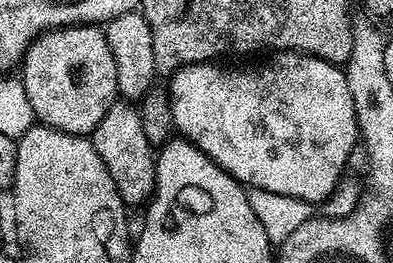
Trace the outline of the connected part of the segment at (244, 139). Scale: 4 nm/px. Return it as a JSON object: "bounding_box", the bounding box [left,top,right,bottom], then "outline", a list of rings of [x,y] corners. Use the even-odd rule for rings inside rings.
{"bounding_box":[168,51,359,205],"outline":[[[279,51],[273,56],[271,63],[263,67],[254,67],[251,71],[233,71],[230,67],[218,67],[217,62],[193,63],[187,67],[181,67],[168,79],[170,92],[170,108],[174,118],[174,130],[181,138],[187,139],[192,145],[196,145],[220,169],[224,169],[233,179],[255,191],[267,191],[268,193],[284,193],[288,197],[303,199],[311,205],[322,203],[338,187],[342,179],[342,170],[354,151],[354,146],[359,146],[358,118],[356,117],[356,105],[352,103],[352,89],[348,89],[346,72],[337,63],[329,63],[315,55],[304,55],[301,51]]]}

